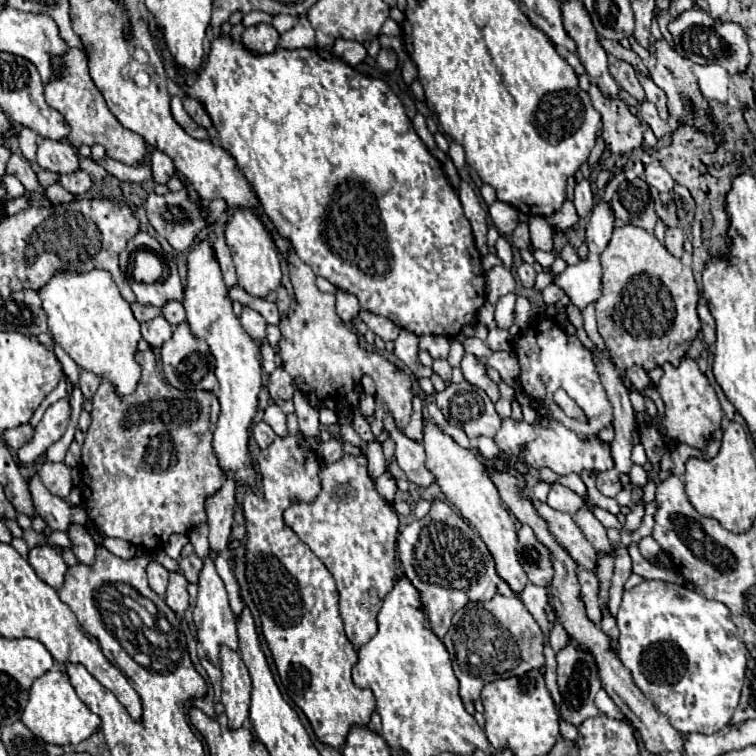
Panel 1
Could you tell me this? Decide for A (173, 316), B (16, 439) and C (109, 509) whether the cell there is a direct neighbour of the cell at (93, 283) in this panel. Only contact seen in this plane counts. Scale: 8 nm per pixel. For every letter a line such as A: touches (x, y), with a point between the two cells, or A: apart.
A: apart
B: apart
C: touches (137, 381)

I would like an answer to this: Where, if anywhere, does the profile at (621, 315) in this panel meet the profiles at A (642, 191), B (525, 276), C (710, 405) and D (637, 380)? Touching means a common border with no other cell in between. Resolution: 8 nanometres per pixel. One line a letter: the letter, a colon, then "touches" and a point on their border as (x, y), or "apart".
A: touches (639, 226)
B: apart
C: touches (671, 363)
D: touches (637, 366)

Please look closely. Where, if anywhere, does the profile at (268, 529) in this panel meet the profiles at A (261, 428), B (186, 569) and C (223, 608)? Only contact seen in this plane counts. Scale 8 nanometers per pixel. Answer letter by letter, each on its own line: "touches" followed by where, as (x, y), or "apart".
A: touches (269, 445)
B: apart
C: apart

